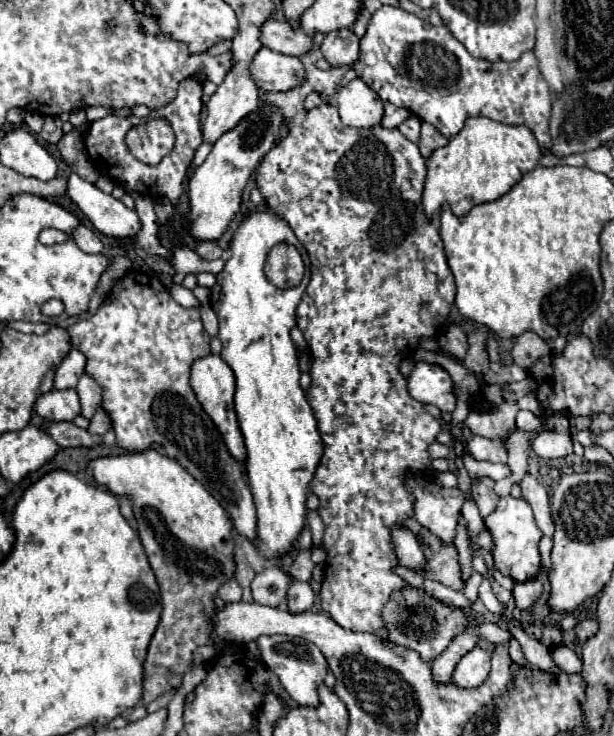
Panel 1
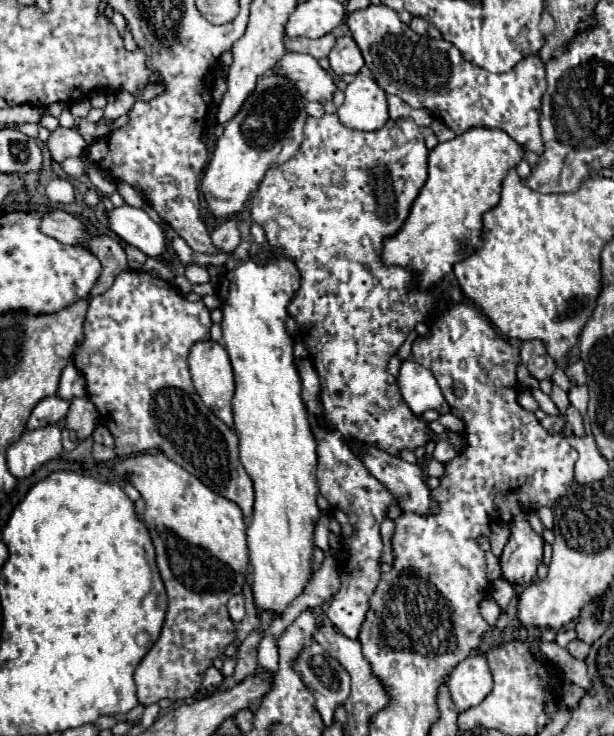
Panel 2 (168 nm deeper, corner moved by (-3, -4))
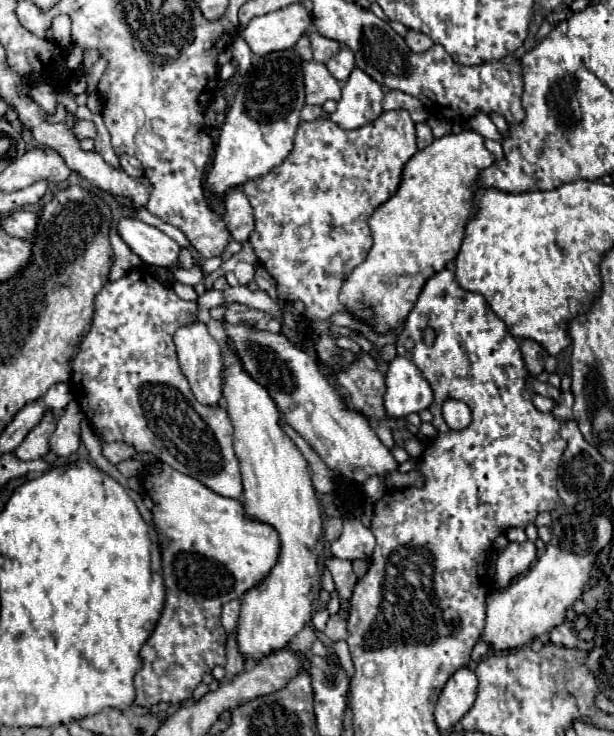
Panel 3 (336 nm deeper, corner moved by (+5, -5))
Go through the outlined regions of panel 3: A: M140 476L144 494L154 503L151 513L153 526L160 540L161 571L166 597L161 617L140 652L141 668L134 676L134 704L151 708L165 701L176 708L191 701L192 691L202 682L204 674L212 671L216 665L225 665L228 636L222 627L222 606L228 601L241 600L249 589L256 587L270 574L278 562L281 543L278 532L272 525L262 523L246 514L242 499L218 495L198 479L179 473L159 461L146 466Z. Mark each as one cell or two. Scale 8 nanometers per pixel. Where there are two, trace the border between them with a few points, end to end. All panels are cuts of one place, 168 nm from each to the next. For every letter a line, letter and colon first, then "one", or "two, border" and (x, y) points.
A: one

